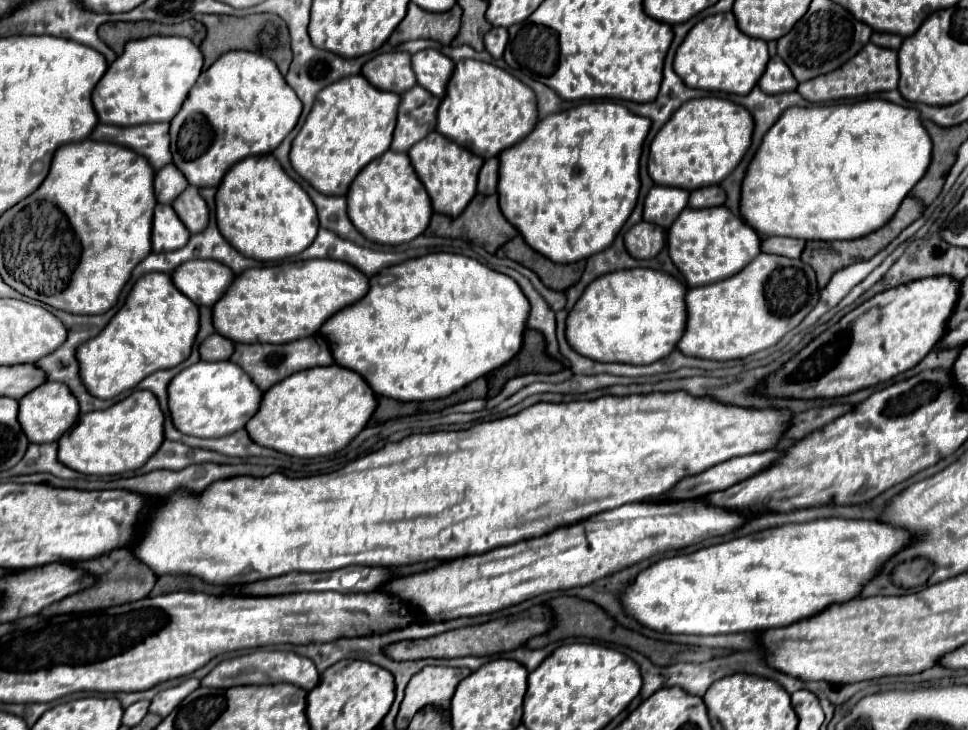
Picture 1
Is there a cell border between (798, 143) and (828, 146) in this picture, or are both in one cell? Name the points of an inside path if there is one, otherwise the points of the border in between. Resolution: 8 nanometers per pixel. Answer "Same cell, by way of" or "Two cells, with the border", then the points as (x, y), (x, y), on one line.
Same cell, by way of (814, 148)

